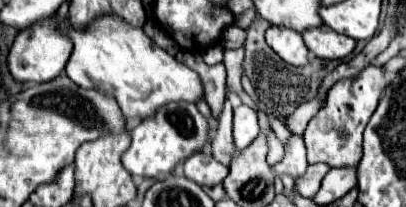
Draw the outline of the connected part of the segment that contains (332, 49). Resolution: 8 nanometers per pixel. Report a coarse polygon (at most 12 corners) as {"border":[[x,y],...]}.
{"border":[[327,25],[303,33],[307,49],[323,59],[345,59],[355,39]]}

